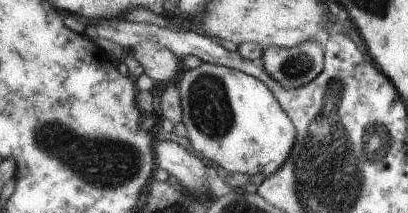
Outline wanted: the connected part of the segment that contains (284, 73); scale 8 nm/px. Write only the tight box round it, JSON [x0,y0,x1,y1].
[263,42,329,90]

